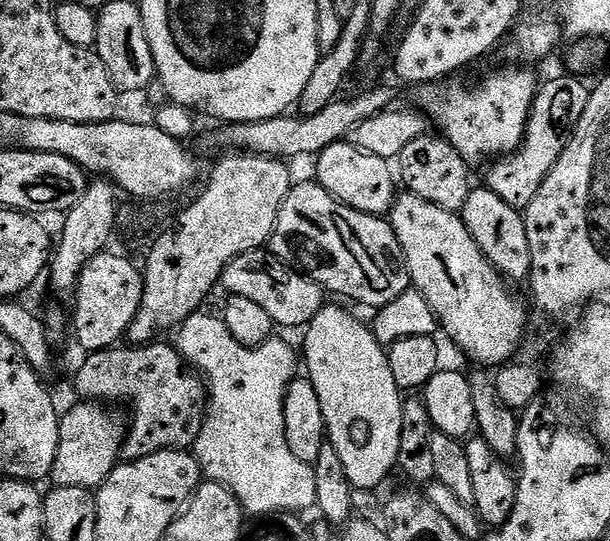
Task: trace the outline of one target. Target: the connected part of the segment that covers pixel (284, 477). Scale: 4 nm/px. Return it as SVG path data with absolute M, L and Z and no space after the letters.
M207 311L186 317L175 335L175 350L202 376L207 387L207 418L193 446L193 456L199 462L200 474L206 480L227 488L241 503L244 514L250 516L251 513L255 517L263 517L266 513L303 515L306 509L314 510L317 506L315 466L297 459L297 455L289 451L289 439L285 439L285 395L297 376L296 346L294 349L287 341L272 339L252 349L241 347L241 343L229 335L222 316L210 317Z

